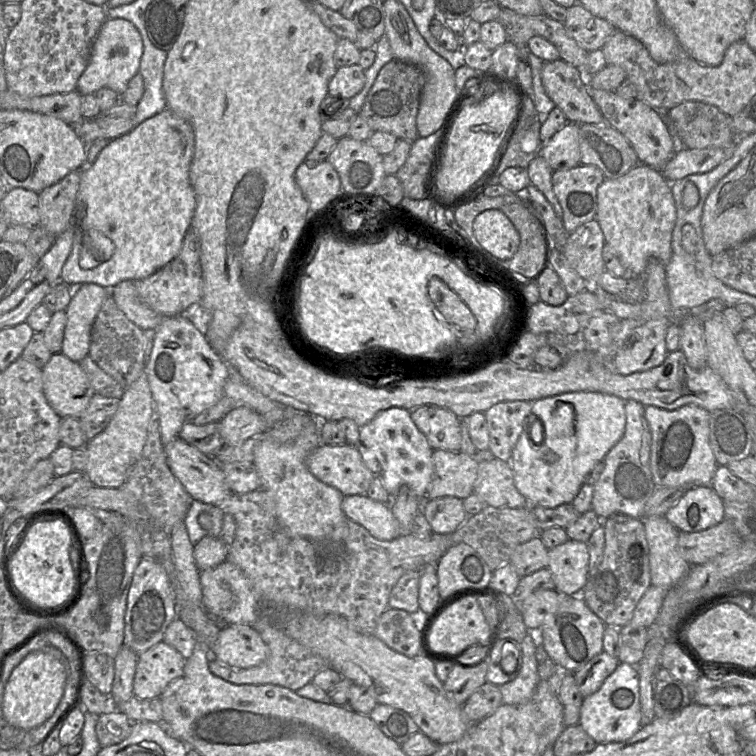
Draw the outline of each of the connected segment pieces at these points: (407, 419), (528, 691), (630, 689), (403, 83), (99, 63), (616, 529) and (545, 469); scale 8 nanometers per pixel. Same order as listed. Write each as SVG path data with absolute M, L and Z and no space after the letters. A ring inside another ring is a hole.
M391 407L380 411L369 423L360 427L356 448L366 467L382 479L390 496L395 496L401 486L409 487L419 498L428 493L433 475L433 449L414 424L409 410Z
M529 631L520 642L522 666L517 677L499 687L503 704L517 705L526 703L533 696L536 686L541 680L537 671L536 649L539 645L538 637Z
M619 663L598 691L583 698L578 725L597 744L625 742L635 735L642 727L637 667L627 663Z
M393 58L380 69L358 115L368 123L372 131L387 132L398 139L414 142L419 137L417 130L417 114L424 84L425 75L421 68L414 64Z
M107 18L94 42L88 64L78 79L76 90L82 95L94 94L102 87L113 89L121 96L140 66L143 42L135 25L123 18Z
M613 514L602 521L605 530L603 558L595 569L589 570L580 597L606 626L621 628L630 622L638 602L651 586L649 546L643 519ZM633 545L640 545L642 553L639 557L629 555Z
M569 392L545 397L533 402L526 421L526 430L520 435L510 460L514 484L527 499L529 506L554 508L571 503L590 472L604 461L607 453L621 440L625 432L625 400L615 395L600 392ZM539 419L543 425L544 439L536 444L527 430L527 424Z

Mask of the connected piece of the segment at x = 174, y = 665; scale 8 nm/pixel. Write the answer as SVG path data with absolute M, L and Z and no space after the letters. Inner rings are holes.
M161 641L138 656L133 695L150 700L183 673L186 660L175 648Z

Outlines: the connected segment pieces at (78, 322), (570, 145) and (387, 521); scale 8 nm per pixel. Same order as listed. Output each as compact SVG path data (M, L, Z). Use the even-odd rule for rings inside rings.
M83 283L72 291L61 349L72 361L79 362L89 354L92 327L107 296L108 289L95 283Z
M567 122L543 146L540 155L553 171L566 170L581 165L579 148L580 125Z
M366 494L345 495L342 510L348 519L362 525L376 539L392 540L401 535L389 503L372 500Z

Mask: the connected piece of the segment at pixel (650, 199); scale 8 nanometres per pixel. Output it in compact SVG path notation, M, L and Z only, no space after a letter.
M639 163L626 174L605 179L597 189L597 211L595 220L599 223L605 243L609 244L626 267L628 274L644 278L647 262L656 258L667 265L672 256L672 233L677 219L677 210L672 194L671 183L661 171Z

